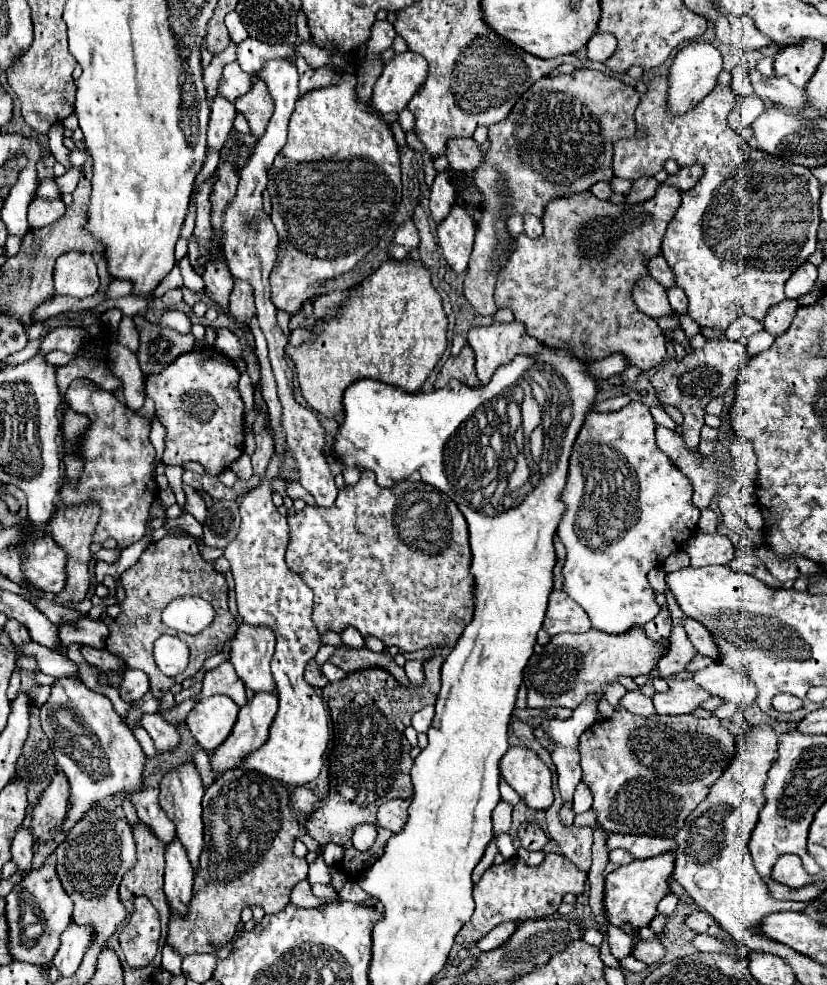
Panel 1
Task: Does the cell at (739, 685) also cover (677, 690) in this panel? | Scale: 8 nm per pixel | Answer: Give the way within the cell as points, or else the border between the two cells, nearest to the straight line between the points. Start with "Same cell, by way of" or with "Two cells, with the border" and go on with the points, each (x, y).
Two cells, with the border (692, 679), (700, 687), (702, 687), (704, 691), (707, 691), (707, 694), (713, 696)

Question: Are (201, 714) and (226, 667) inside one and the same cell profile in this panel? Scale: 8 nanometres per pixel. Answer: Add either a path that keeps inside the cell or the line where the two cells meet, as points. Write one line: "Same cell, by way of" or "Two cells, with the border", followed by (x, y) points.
Two cells, with the border (201, 699), (207, 699), (217, 694), (227, 695), (239, 708)

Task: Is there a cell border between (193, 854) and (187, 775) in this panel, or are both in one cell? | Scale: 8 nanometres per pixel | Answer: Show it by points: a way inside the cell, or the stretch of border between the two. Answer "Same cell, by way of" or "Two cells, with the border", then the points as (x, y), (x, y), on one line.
Same cell, by way of (192, 815)

